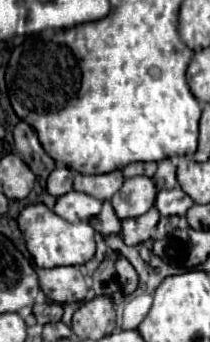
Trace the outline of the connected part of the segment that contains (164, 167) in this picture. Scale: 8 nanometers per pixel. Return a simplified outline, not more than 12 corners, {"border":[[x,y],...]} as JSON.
{"border":[[158,162],[152,176],[158,190],[178,184],[174,162]]}

